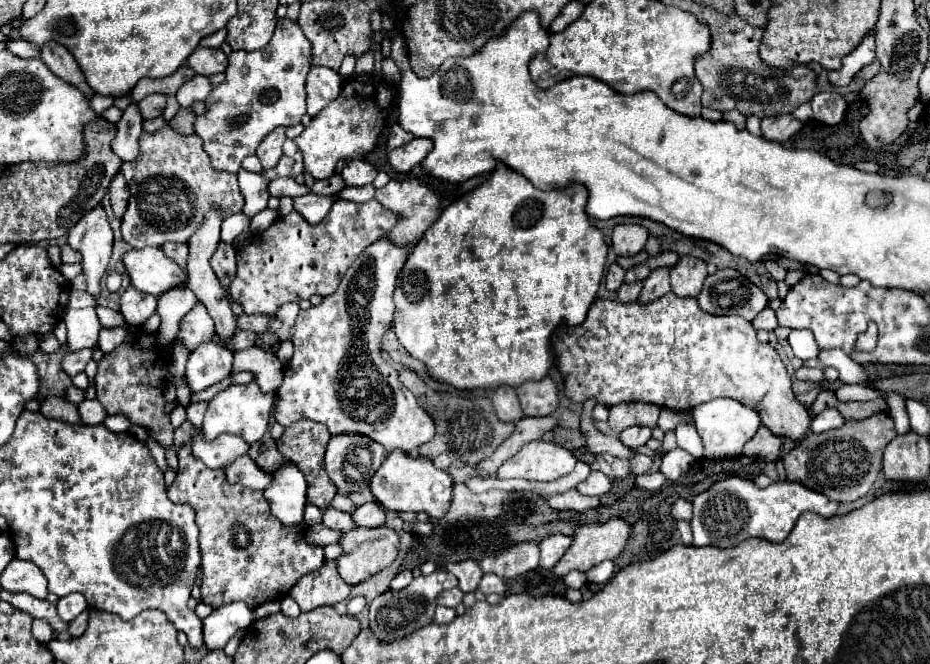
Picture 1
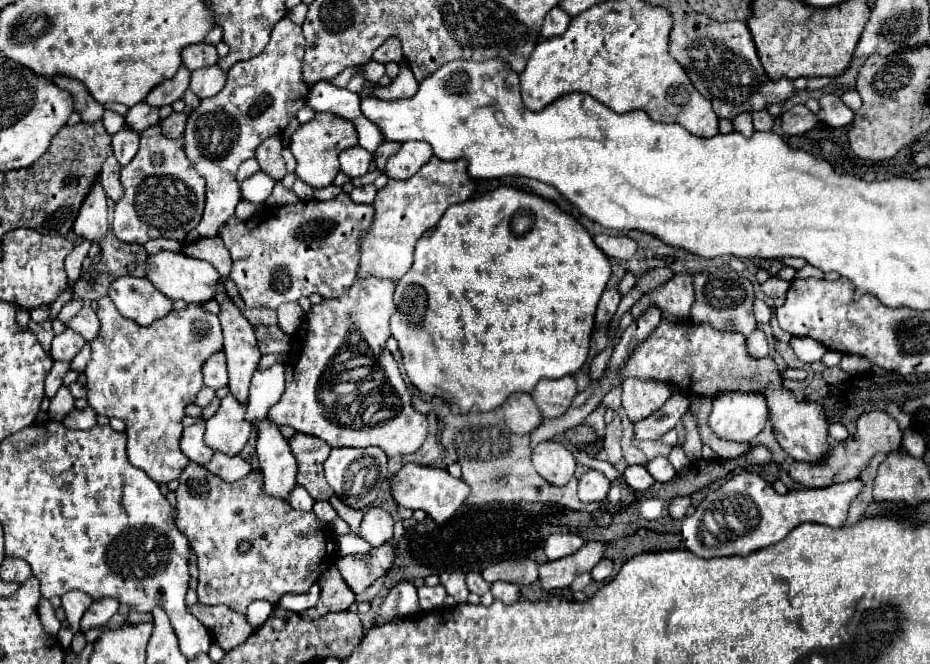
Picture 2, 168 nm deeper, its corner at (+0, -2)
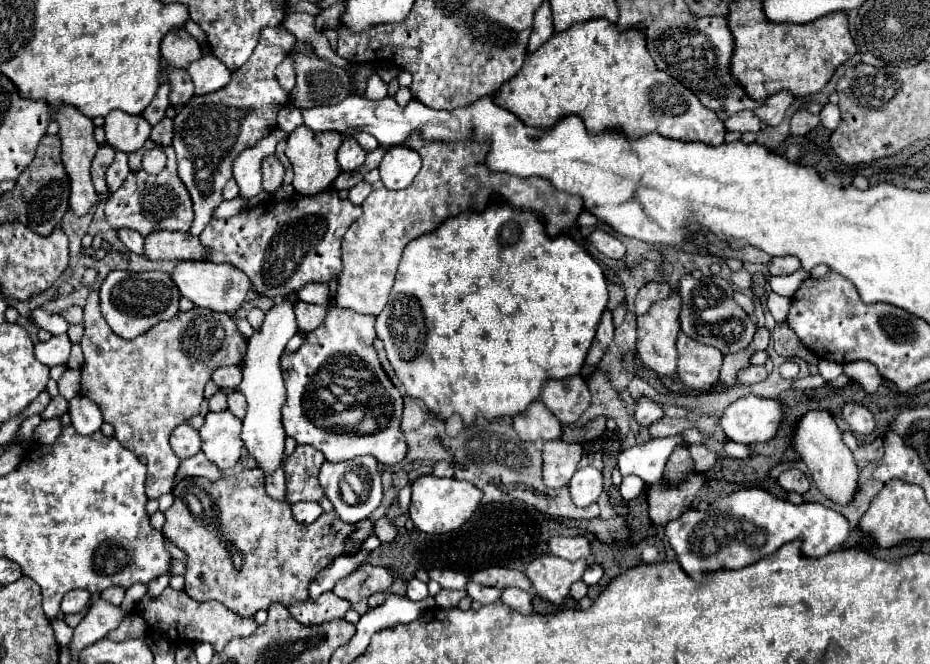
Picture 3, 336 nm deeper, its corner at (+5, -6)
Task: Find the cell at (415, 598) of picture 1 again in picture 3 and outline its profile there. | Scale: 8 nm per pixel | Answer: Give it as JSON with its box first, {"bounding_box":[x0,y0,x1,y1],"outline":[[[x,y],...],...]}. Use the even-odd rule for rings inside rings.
{"bounding_box":[427,568,467,590],"outline":[[[433,568],[427,572],[429,578],[437,580],[441,584],[441,588],[449,588],[449,590],[461,590],[467,584],[467,576],[463,572],[457,570],[449,570],[449,568]]]}

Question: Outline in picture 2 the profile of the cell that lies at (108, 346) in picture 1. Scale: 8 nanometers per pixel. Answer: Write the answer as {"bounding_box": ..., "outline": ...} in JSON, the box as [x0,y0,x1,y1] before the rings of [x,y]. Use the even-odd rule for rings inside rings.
{"bounding_box":[68,306,100,342],"outline":[[[84,306],[84,308],[68,322],[68,328],[72,328],[72,330],[78,332],[78,334],[82,334],[82,336],[86,338],[86,342],[92,342],[92,340],[98,336],[100,322],[98,322],[96,312],[94,312],[90,306]]]}

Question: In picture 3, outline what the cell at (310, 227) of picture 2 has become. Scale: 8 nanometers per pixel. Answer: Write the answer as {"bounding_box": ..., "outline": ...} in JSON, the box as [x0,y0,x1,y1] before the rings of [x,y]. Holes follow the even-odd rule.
{"bounding_box":[199,190,361,300],"outline":[[[327,190],[317,196],[309,198],[287,198],[281,202],[267,200],[257,204],[255,208],[247,208],[237,216],[231,216],[227,220],[213,218],[209,226],[199,234],[201,244],[205,246],[205,260],[209,262],[229,262],[243,270],[257,294],[271,296],[275,300],[285,298],[287,294],[293,294],[301,290],[307,282],[325,282],[329,284],[331,276],[337,276],[341,272],[341,240],[347,228],[361,216],[361,206],[353,206],[349,200],[341,200],[335,192]]]}

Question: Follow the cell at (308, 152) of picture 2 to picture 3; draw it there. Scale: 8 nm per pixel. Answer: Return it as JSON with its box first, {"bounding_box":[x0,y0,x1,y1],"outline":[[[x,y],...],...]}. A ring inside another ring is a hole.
{"bounding_box":[285,126,343,196],"outline":[[[299,126],[289,134],[285,156],[289,158],[289,162],[293,166],[293,174],[295,174],[293,188],[299,196],[315,196],[333,184],[333,180],[341,172],[339,162],[335,158],[341,142],[343,142],[343,136],[337,132],[329,132],[329,130],[327,132],[313,132],[307,126]]]}

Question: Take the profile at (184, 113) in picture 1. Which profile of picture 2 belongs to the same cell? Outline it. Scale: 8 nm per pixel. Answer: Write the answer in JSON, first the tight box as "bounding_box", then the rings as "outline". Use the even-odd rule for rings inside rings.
{"bounding_box":[160,112,188,138],"outline":[[[172,112],[166,120],[160,122],[162,132],[164,132],[168,138],[182,138],[182,134],[184,134],[184,126],[186,126],[186,120],[188,120],[188,114],[186,114],[186,112],[182,112],[182,114]]]}

